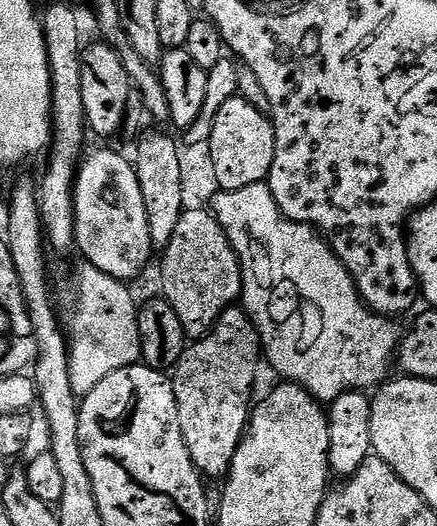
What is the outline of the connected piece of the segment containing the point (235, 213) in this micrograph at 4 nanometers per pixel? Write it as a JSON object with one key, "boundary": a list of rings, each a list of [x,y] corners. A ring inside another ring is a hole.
{"boundary":[[[266,182],[244,186],[244,190],[215,191],[212,211],[234,243],[238,261],[242,264],[241,303],[262,336],[265,359],[268,364],[270,360],[283,381],[301,384],[315,400],[329,402],[345,392],[373,389],[387,379],[386,371],[390,364],[392,368],[400,343],[400,328],[398,332],[391,317],[373,312],[364,303],[350,271],[324,239],[323,233],[285,216]]]}

